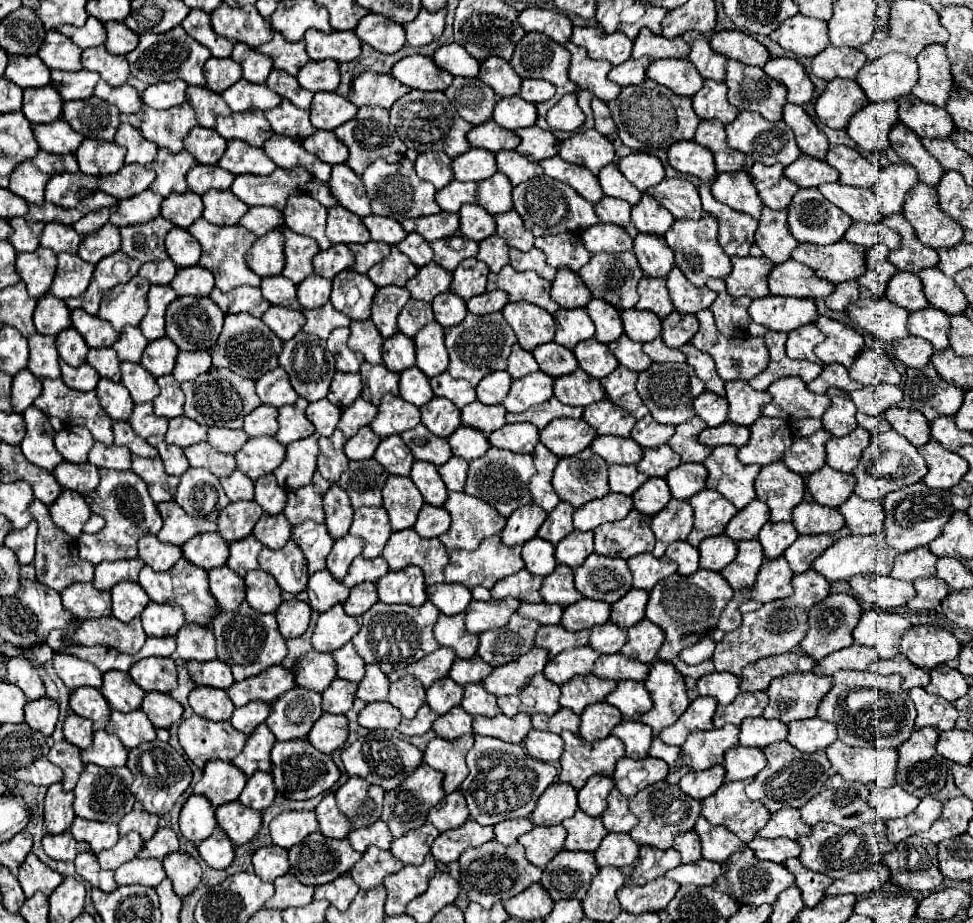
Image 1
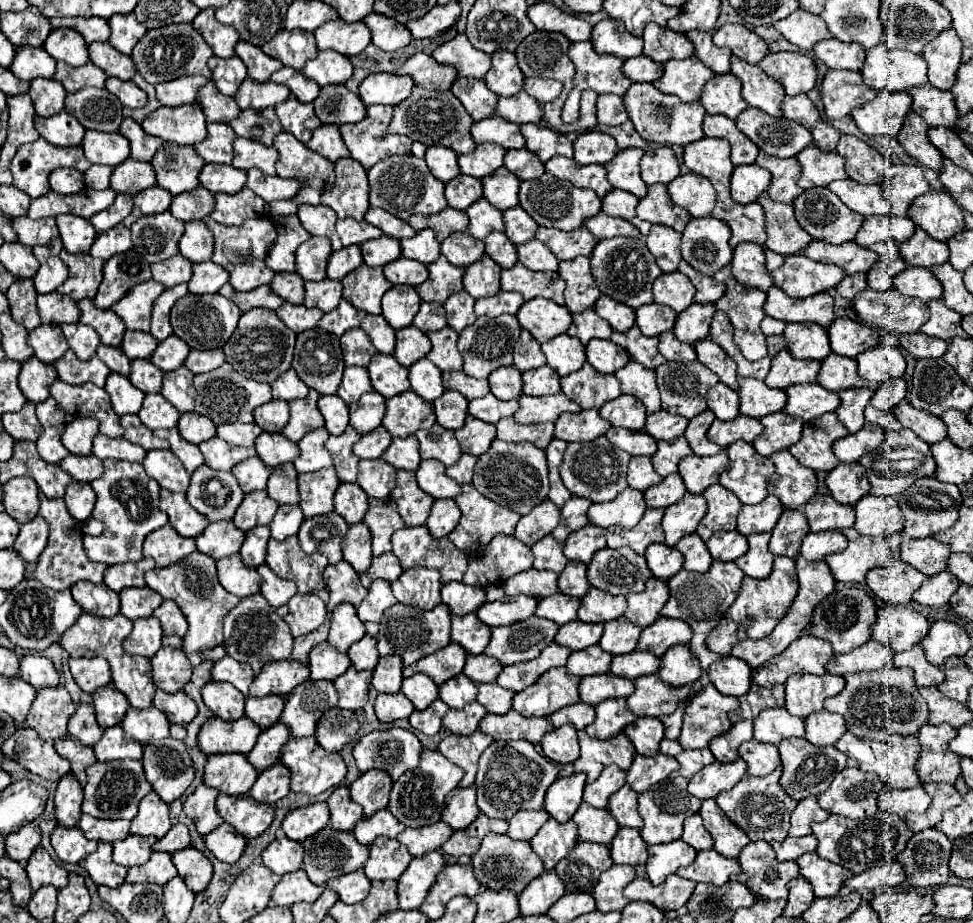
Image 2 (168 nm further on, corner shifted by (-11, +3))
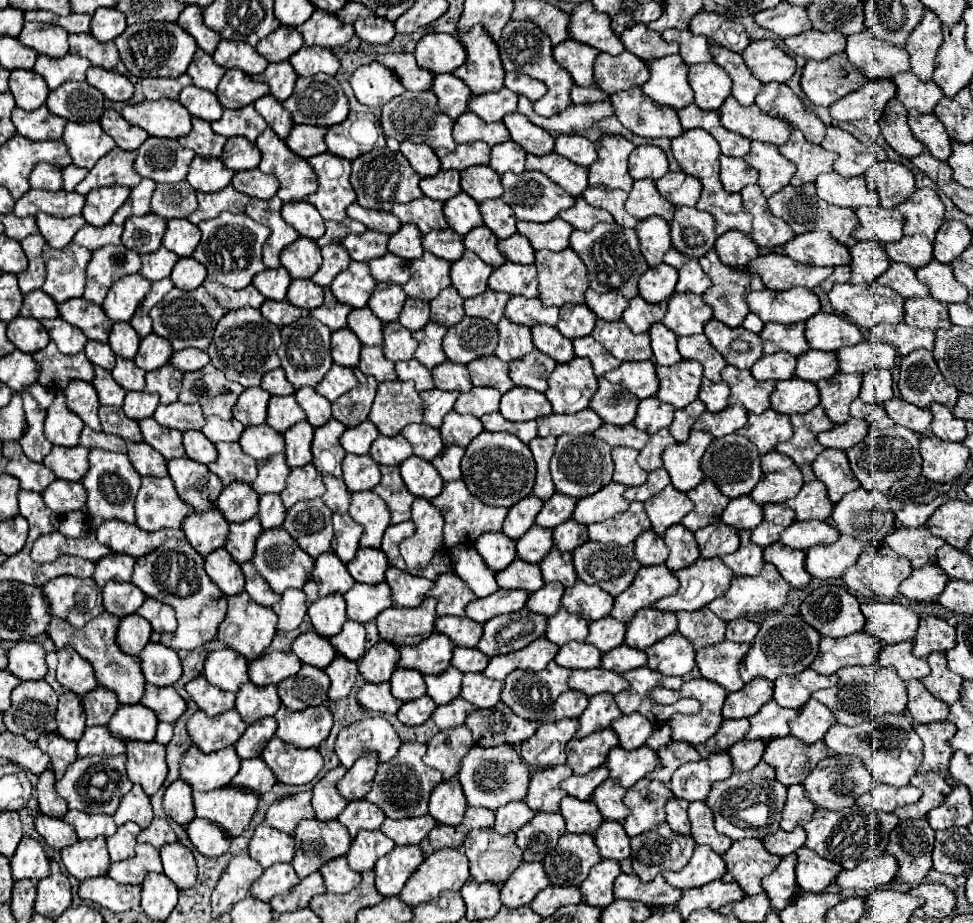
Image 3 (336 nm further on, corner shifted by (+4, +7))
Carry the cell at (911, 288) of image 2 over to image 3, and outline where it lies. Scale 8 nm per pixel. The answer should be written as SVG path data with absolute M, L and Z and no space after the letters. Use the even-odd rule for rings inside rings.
M890 264L890 268L878 278L882 286L896 290L904 298L924 298L928 296L928 288L916 278L916 270L906 264Z

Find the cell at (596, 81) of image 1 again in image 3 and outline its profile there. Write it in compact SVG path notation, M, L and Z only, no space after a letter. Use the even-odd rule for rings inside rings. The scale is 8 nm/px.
M572 38L554 46L554 60L574 78L578 86L592 86L594 84L594 60L598 50L592 46L584 46Z

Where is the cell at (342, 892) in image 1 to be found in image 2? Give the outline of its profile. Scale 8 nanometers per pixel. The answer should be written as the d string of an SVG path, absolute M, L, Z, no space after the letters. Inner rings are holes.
M355 870L355 872L351 872L351 874L333 878L333 880L327 882L325 886L327 886L329 890L337 892L339 898L341 898L345 904L357 904L357 902L361 902L361 900L369 894L371 882L367 880L367 876L365 876L363 870Z

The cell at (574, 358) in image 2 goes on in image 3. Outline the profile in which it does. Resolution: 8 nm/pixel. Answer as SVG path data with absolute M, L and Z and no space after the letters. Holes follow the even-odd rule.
M546 324L536 326L534 328L534 346L540 352L550 354L560 364L570 362L574 358L572 340L568 340L566 336L562 336L558 332L558 328L554 328L554 326L546 326Z

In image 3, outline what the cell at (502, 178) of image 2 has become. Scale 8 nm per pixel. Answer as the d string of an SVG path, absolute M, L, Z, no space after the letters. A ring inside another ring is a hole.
M468 166L466 170L460 172L460 186L476 202L500 198L502 194L500 176L490 166Z

